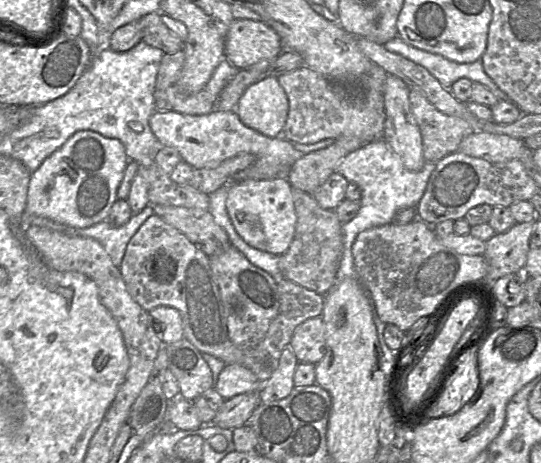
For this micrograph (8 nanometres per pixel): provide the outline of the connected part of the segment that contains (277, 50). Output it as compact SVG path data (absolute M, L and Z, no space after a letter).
M234 19L224 38L224 55L238 70L273 60L282 52L279 35L260 21Z

